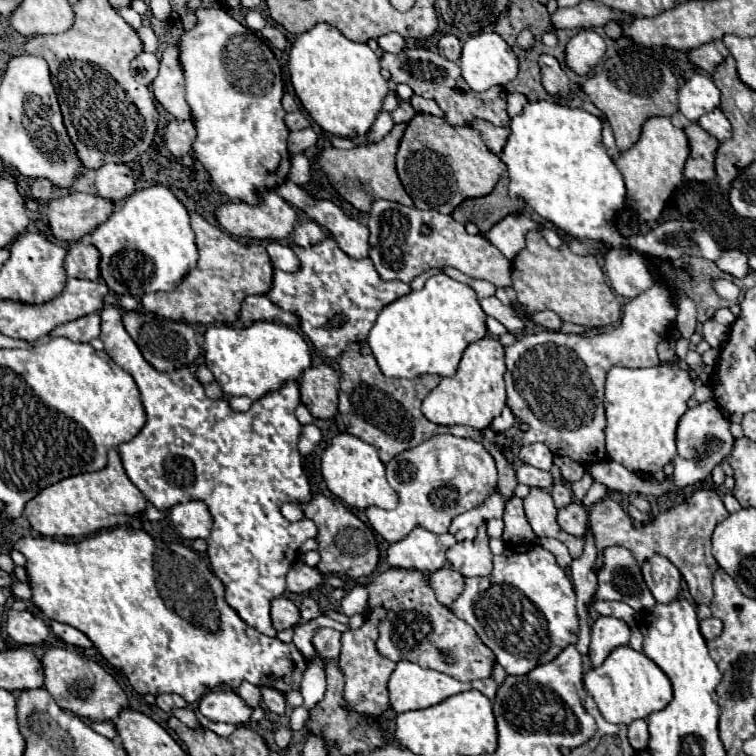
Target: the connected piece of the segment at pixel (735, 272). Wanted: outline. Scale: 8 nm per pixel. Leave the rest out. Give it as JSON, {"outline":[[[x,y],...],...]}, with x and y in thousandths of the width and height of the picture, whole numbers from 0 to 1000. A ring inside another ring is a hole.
{"outline":[[[967,332],[967,335],[959,335],[954,337],[946,351],[956,358],[956,361],[964,361],[975,369],[985,366],[991,361],[991,353],[988,353],[988,337],[983,337],[980,332]]]}

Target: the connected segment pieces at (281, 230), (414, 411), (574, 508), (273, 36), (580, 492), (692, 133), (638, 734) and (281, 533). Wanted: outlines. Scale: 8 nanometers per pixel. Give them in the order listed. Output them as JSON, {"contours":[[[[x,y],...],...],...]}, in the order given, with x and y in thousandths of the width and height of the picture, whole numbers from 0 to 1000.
{"contours":[[[[353,253],[343,258],[343,266],[337,271],[327,271],[321,266],[316,269],[295,269],[284,279],[290,298],[303,306],[308,313],[321,313],[321,316],[340,316],[340,319],[369,319],[385,311],[390,295],[393,295],[393,282],[388,274],[372,263],[366,255]]],[[[475,467],[475,470],[451,470],[448,472],[448,485],[451,485],[451,512],[448,512],[448,546],[443,549],[443,560],[451,573],[462,573],[475,578],[478,583],[493,589],[501,597],[501,604],[507,612],[515,612],[522,602],[528,602],[536,594],[544,594],[573,575],[583,573],[597,573],[604,578],[620,578],[634,586],[639,586],[647,599],[652,602],[657,620],[660,620],[660,642],[657,649],[665,655],[668,663],[673,663],[681,652],[684,636],[681,636],[681,623],[671,612],[668,602],[649,586],[644,586],[631,567],[623,565],[586,565],[570,560],[560,546],[557,546],[557,530],[562,522],[581,509],[583,499],[581,496],[560,496],[549,501],[517,501],[509,499],[499,478],[491,467]]],[[[755,665],[737,679],[737,692],[747,705],[758,710],[769,710],[776,694],[776,676],[769,665]]],[[[351,33],[351,36],[345,38],[345,46],[348,46],[358,60],[364,60],[366,65],[377,65],[380,52],[377,52],[377,46],[374,46],[374,41],[372,41],[369,36],[364,36],[364,33]]],[[[771,628],[766,636],[755,639],[755,649],[758,649],[758,657],[766,660],[766,657],[774,657],[774,652],[779,649],[779,644],[784,642],[784,634],[779,628]]],[[[922,163],[909,165],[903,173],[911,187],[911,208],[903,224],[906,237],[927,239],[927,242],[943,239],[946,237],[946,202],[948,202],[951,187],[940,181],[933,171],[927,171]]],[[[843,951],[832,959],[832,983],[840,993],[853,993],[858,983],[858,970],[856,970],[856,956],[851,951]]],[[[144,403],[134,411],[131,446],[136,451],[139,467],[179,501],[194,546],[194,560],[184,570],[184,575],[157,591],[157,602],[163,607],[163,618],[171,634],[213,676],[255,660],[276,668],[276,676],[282,681],[282,697],[274,713],[276,721],[274,731],[276,731],[282,758],[298,774],[298,792],[324,824],[329,824],[348,840],[364,843],[366,835],[358,827],[358,813],[356,813],[358,795],[377,784],[377,761],[382,750],[390,745],[401,716],[419,708],[419,697],[411,687],[382,692],[369,679],[369,671],[380,663],[411,660],[409,636],[398,615],[398,602],[393,597],[393,586],[401,567],[401,562],[390,552],[390,538],[398,533],[396,507],[390,501],[377,504],[366,517],[358,517],[345,528],[335,530],[329,544],[313,546],[300,536],[298,528],[284,530],[271,522],[269,509],[258,499],[261,483],[242,485],[226,493],[205,491],[189,475],[187,464],[165,438],[160,425],[160,411],[155,411],[155,406]]]]}

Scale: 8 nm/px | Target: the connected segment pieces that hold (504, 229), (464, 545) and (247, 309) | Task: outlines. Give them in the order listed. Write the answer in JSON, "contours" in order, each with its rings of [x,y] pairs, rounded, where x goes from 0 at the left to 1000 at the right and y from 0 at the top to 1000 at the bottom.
{"contours":[[[[679,282],[671,284],[665,292],[660,292],[647,308],[644,316],[649,319],[649,324],[655,324],[673,345],[681,343],[681,337],[692,329],[694,324],[694,311],[702,303],[713,303],[713,295],[734,303],[731,295],[724,292],[708,292],[705,287],[697,287],[694,282]]],[[[642,692],[634,697],[634,705],[626,716],[610,716],[602,718],[591,729],[591,739],[599,747],[602,755],[607,755],[612,763],[631,763],[631,761],[647,761],[649,747],[649,729],[647,729],[647,710],[642,702]]],[[[335,390],[335,393],[327,393],[321,398],[319,419],[311,427],[311,433],[327,433],[335,425],[369,425],[369,427],[377,427],[377,430],[385,430],[385,433],[390,433],[396,427],[388,414],[369,409],[351,390]]]]}

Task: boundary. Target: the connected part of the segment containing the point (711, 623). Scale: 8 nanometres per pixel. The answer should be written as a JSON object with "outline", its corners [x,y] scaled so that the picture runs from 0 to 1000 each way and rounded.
{"outline":[[[946,816],[925,821],[925,835],[927,835],[927,840],[930,840],[935,848],[946,845],[946,843],[954,837],[954,832],[956,832],[956,824],[954,824],[951,819],[946,819]]]}

